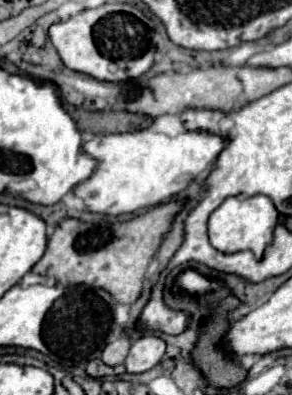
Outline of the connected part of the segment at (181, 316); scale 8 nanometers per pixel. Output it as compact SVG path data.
M155 287L153 297L149 299L149 303L145 305L141 319L139 319L139 327L141 329L155 329L155 331L163 331L169 335L179 335L183 333L189 325L189 315L185 311L177 311L165 305L163 299L163 289L165 287Z

